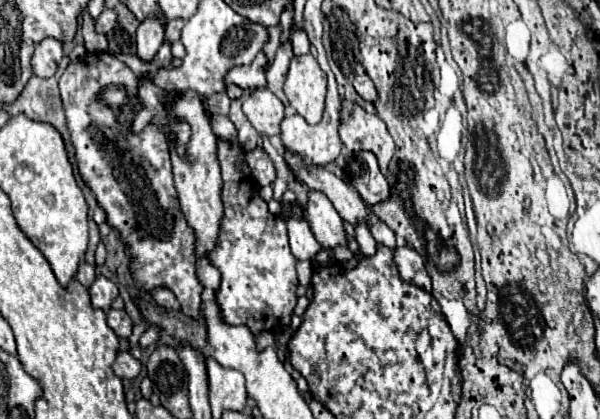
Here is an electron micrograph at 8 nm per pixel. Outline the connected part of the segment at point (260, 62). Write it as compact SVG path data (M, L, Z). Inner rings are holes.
M258 52L258 56L248 66L236 66L226 74L226 84L238 84L240 88L264 88L266 82L266 70L268 70L268 58L264 52Z

